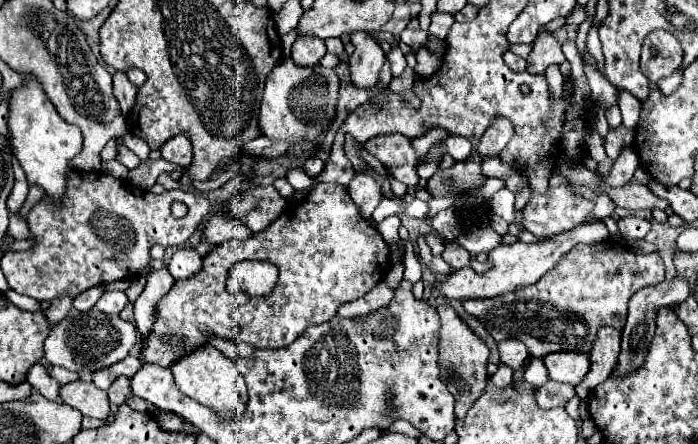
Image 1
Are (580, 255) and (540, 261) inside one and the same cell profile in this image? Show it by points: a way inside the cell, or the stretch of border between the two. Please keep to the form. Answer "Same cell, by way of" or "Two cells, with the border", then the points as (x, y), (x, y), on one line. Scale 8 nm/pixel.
Two cells, with the border (538, 281), (550, 269), (555, 269), (556, 265), (559, 265), (560, 261), (564, 258), (564, 255), (569, 253), (576, 245), (595, 245), (596, 243)

